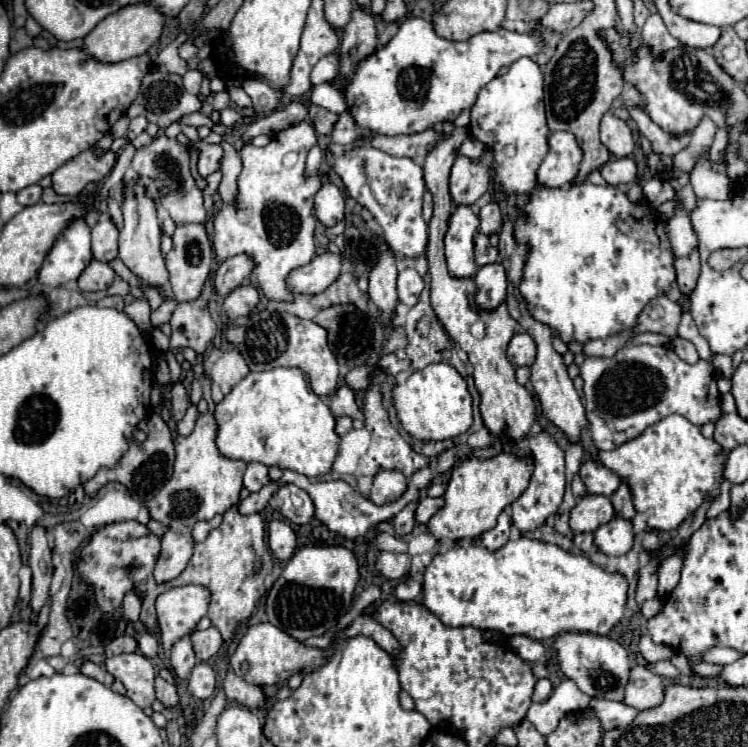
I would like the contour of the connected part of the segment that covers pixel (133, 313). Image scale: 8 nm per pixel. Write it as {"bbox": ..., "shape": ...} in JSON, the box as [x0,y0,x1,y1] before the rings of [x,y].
{"bbox":[124,298,152,334],"shape":[[[138,298],[132,304],[124,306],[124,312],[136,322],[136,326],[140,326],[142,332],[148,334],[152,330],[152,324],[150,324],[150,312],[152,310],[150,310],[150,304],[146,298]]]}

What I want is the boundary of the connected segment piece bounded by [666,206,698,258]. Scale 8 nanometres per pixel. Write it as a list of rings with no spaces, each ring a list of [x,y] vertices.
[[[678,206],[678,212],[674,218],[670,218],[666,222],[668,226],[668,234],[670,234],[670,242],[672,242],[672,248],[674,248],[674,254],[680,258],[680,256],[688,256],[694,248],[696,248],[696,234],[690,226],[690,218],[688,218],[688,212]]]

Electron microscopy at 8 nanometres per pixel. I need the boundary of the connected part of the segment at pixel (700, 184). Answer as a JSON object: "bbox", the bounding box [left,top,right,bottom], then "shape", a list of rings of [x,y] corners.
{"bbox":[690,156,732,198],"shape":[[[698,156],[696,166],[690,172],[690,184],[698,198],[728,198],[732,194],[732,182],[724,172],[716,172],[706,158]]]}

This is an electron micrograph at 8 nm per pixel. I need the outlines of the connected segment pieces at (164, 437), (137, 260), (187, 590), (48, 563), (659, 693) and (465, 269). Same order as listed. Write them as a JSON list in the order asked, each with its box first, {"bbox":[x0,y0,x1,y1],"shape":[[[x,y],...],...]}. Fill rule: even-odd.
[{"bbox":[84,422,174,502],"shape":[[[162,422],[160,428],[150,428],[148,430],[148,438],[142,444],[136,444],[134,440],[130,442],[128,452],[124,454],[124,458],[114,466],[114,468],[104,468],[100,470],[92,480],[88,480],[84,484],[84,492],[86,496],[94,498],[98,494],[100,488],[104,488],[108,482],[120,482],[128,494],[138,500],[138,502],[148,502],[156,496],[156,492],[172,478],[172,470],[174,470],[174,442],[170,436],[168,426]]]},{"bbox":[120,184,168,288],"shape":[[[130,184],[130,190],[134,196],[126,198],[122,202],[124,212],[124,228],[120,230],[120,260],[144,282],[148,282],[154,288],[160,288],[168,282],[168,270],[164,266],[164,256],[160,252],[160,224],[156,218],[156,204],[152,198],[146,196],[144,188],[138,184]]]},{"bbox":[156,586,212,656],"shape":[[[204,586],[170,588],[156,600],[156,614],[160,622],[162,650],[168,656],[176,640],[192,634],[200,618],[208,614],[212,594]]]},{"bbox":[28,526,52,622],"shape":[[[40,526],[32,528],[30,536],[30,556],[28,556],[28,566],[32,568],[32,600],[30,600],[30,622],[38,620],[38,614],[42,606],[48,600],[48,590],[52,582],[52,552],[48,548],[46,540],[46,530]]]},{"bbox":[624,664,666,710],"shape":[[[636,664],[632,668],[632,676],[626,686],[624,704],[634,706],[638,710],[656,708],[664,700],[664,688],[666,688],[666,680],[660,674],[648,670],[646,666]]]},{"bbox":[446,206,480,278],"shape":[[[458,206],[452,212],[446,242],[446,262],[452,276],[472,278],[476,274],[474,262],[474,236],[478,232],[480,218],[468,206]]]}]

